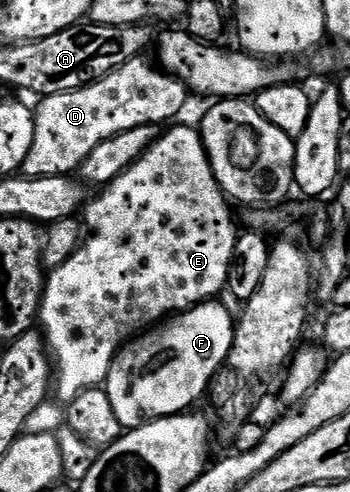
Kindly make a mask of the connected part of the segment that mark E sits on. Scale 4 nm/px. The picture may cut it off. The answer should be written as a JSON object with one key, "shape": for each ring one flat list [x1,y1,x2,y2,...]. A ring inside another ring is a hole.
{"shape":[[168,127,166,129,168,132,164,131,159,139,153,141,113,183,106,185,100,191,103,193,92,204,90,201,82,209,81,224,85,229,85,235,82,237,79,249,73,254,73,258,69,258,69,262,50,269,46,277,38,323,41,325,43,338,47,341,47,350,53,361,53,392,54,395,60,396,58,397,60,401,70,402,85,390,106,385,111,363,128,340,168,319,169,314,187,312,190,308,196,308,198,304,214,301,226,289,229,266,233,262,233,250,241,235,240,229,235,229,235,216,231,213,232,205,213,174,213,166,207,157,202,135,196,129,194,132,191,128,170,128]]}

